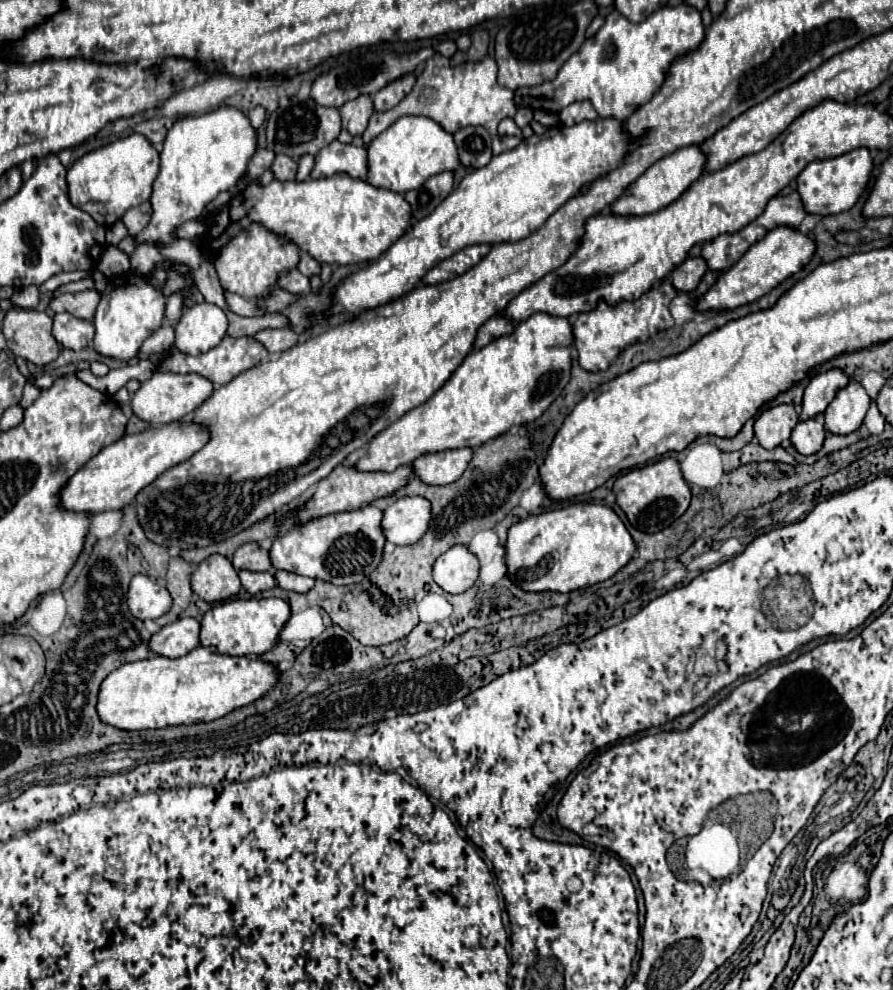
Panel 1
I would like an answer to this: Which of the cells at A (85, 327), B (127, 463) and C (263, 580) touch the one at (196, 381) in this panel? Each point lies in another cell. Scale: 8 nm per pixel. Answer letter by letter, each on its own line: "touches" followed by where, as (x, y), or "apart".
A: apart
B: touches (177, 419)
C: apart

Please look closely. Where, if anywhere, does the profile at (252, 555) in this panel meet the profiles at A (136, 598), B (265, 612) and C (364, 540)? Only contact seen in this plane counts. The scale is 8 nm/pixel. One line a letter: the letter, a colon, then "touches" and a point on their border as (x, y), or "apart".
A: apart
B: apart
C: touches (270, 559)

